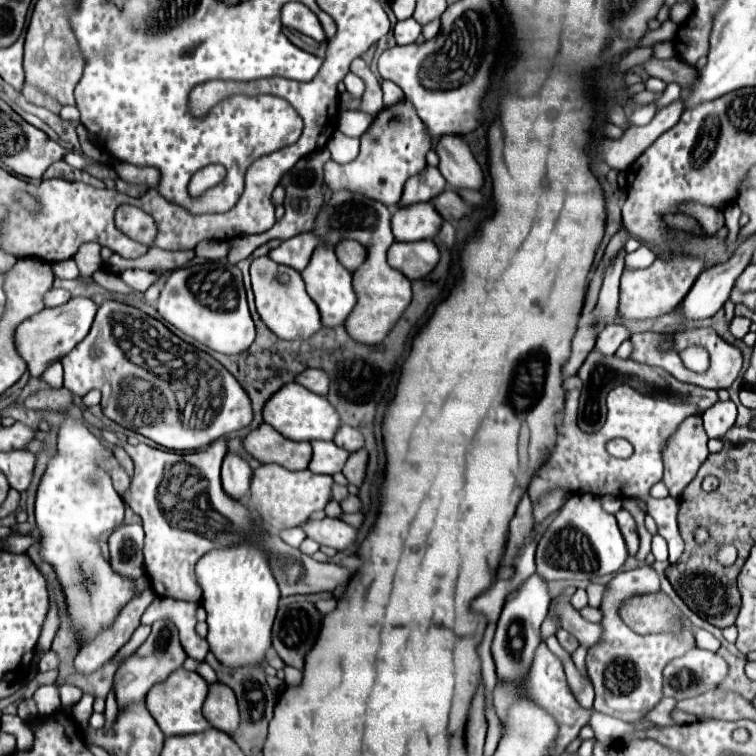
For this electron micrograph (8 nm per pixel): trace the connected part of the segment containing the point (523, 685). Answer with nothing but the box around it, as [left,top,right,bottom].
[494,643,590,755]

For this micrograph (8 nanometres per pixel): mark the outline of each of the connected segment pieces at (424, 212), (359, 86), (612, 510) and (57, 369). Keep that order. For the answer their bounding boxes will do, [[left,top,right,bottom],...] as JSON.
[[392,203,442,241],[344,73,364,97],[600,495,622,515],[42,361,62,387]]

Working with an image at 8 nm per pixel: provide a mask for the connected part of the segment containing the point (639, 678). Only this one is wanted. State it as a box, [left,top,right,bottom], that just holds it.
[586,559,696,723]

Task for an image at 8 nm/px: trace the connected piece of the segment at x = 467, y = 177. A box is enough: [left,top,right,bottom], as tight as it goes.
[436,137,484,189]

